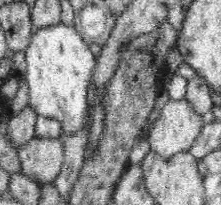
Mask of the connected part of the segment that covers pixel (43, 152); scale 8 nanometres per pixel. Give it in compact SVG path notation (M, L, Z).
M36 137L27 140L18 151L20 156L21 174L26 175L35 181L55 181L57 174L61 171L64 160L64 143L58 139L37 139Z

